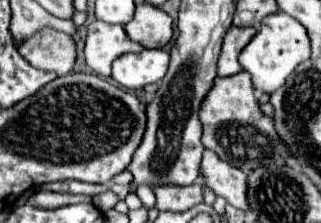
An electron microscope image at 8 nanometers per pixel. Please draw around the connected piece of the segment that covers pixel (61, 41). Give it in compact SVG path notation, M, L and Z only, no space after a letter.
M50 28L24 40L18 50L34 68L54 72L56 76L70 74L76 60L74 40L68 34Z

